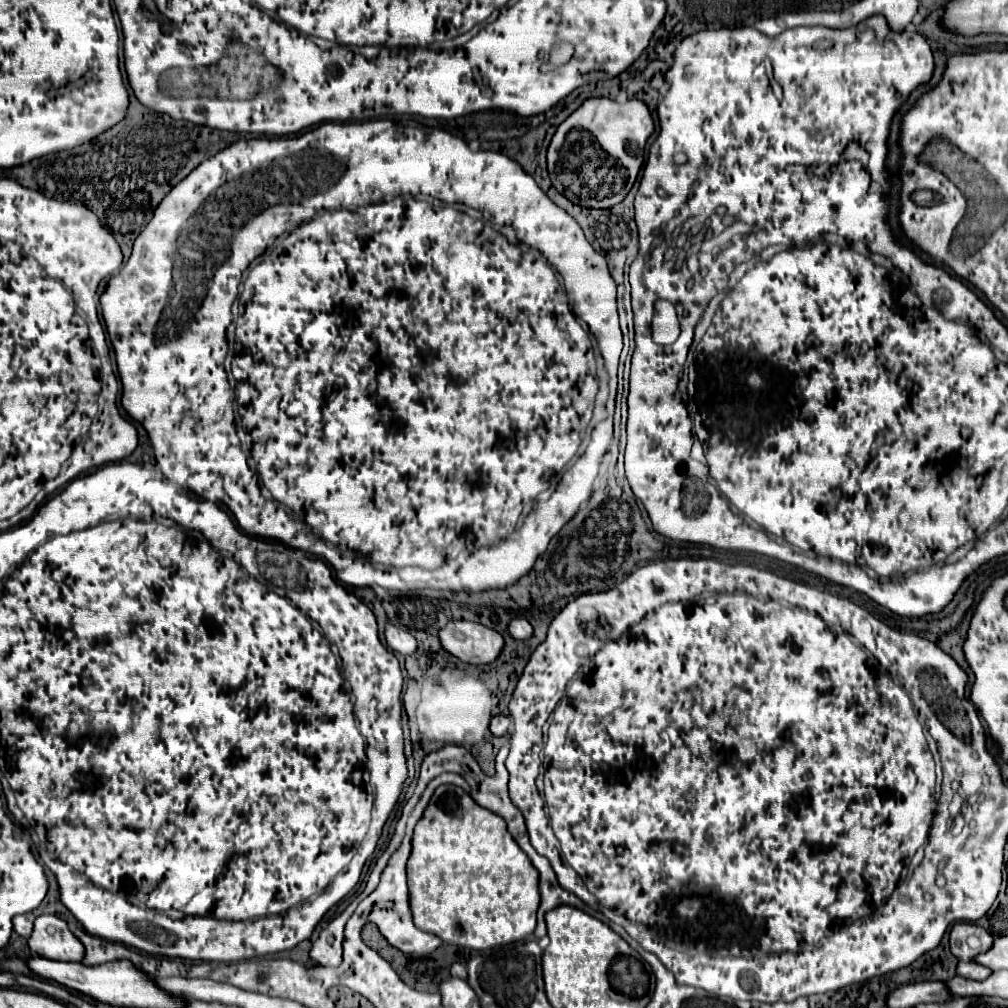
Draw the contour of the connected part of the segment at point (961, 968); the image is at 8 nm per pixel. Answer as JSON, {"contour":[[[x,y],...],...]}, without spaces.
{"contour":[[[959,962],[957,974],[963,978],[971,978],[971,980],[985,980],[991,976],[991,970],[977,962]]]}

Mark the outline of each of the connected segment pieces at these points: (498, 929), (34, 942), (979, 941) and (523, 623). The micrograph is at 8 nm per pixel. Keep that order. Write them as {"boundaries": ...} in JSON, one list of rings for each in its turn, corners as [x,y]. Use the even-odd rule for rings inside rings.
{"boundaries":[[[[439,786],[415,826],[413,852],[407,862],[409,904],[419,930],[439,936],[445,944],[471,948],[477,952],[521,942],[533,934],[539,908],[539,872],[517,846],[505,828],[505,820],[495,812],[475,804],[459,786]]],[[[39,916],[35,920],[29,948],[33,954],[49,960],[81,962],[85,956],[85,946],[81,940],[77,940],[77,936],[71,934],[67,922],[57,916]]],[[[957,922],[949,932],[951,954],[959,960],[975,960],[977,954],[987,952],[993,946],[993,936],[977,924]]],[[[515,618],[509,624],[509,634],[513,638],[517,638],[517,640],[525,640],[525,638],[529,638],[533,634],[533,628],[525,618]]]]}

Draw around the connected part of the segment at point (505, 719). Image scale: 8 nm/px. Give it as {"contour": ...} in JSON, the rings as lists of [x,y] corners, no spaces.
{"contour":[[[497,714],[497,716],[491,720],[491,732],[493,732],[495,736],[505,736],[507,730],[509,730],[509,724],[511,724],[509,716]]]}

